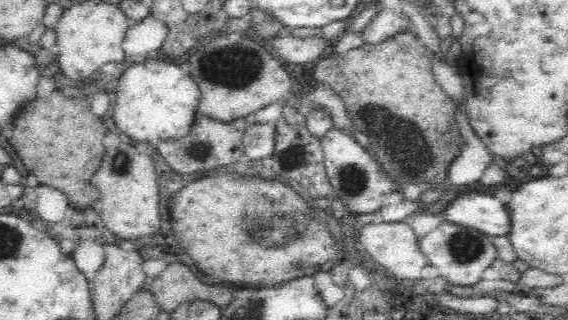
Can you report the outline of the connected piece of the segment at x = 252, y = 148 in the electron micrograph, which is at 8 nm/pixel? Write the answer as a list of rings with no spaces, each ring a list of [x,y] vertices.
[[[251,122],[243,135],[243,153],[249,156],[250,160],[262,159],[269,162],[270,156],[273,156],[276,141],[277,129],[274,123]]]

